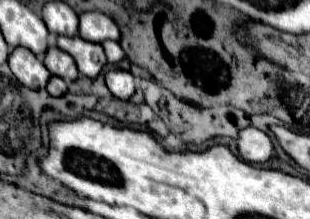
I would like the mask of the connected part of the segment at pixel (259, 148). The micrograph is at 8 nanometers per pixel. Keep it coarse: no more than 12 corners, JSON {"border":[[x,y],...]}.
{"border":[[259,128],[241,130],[239,156],[263,164],[273,158],[269,134]]}

